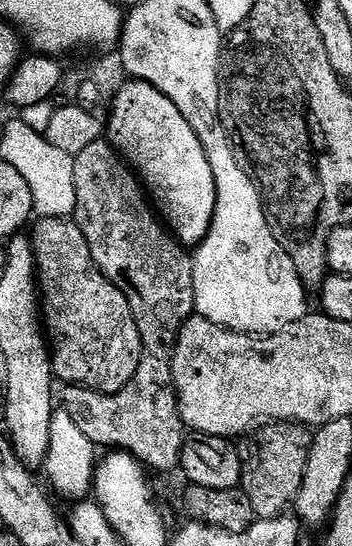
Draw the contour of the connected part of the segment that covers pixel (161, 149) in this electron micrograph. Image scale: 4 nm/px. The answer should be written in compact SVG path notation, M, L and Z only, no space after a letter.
M129 79L127 83L112 100L112 117L106 120L107 139L138 173L168 231L185 248L195 249L206 238L216 209L216 183L210 158L206 158L198 134L194 134L182 110L162 90L141 80Z

